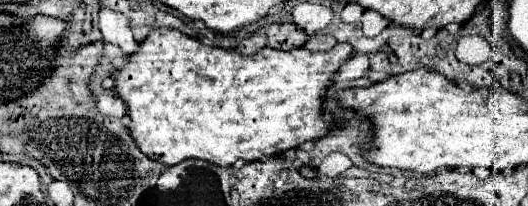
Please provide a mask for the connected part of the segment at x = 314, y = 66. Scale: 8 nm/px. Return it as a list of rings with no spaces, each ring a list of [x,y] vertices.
[[[155,29],[141,43],[139,51],[131,53],[125,65],[113,73],[113,89],[117,97],[125,101],[129,117],[127,129],[147,157],[169,167],[185,159],[201,159],[229,167],[235,165],[237,159],[261,161],[281,155],[287,149],[329,133],[333,125],[325,121],[321,93],[349,55],[349,43],[337,43],[329,51],[307,51],[303,47],[277,51],[265,47],[253,55],[239,55],[203,45],[175,29]]]

